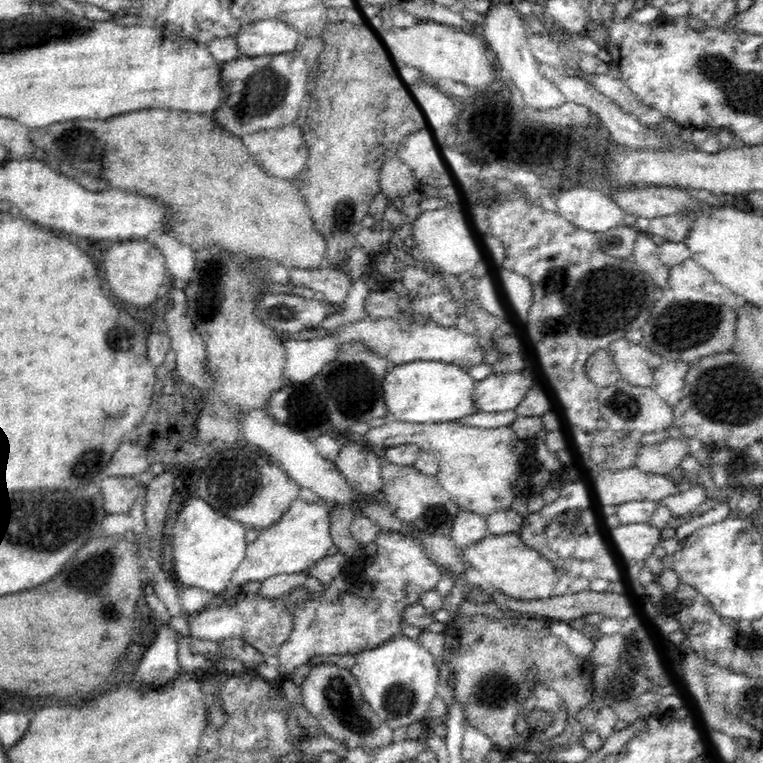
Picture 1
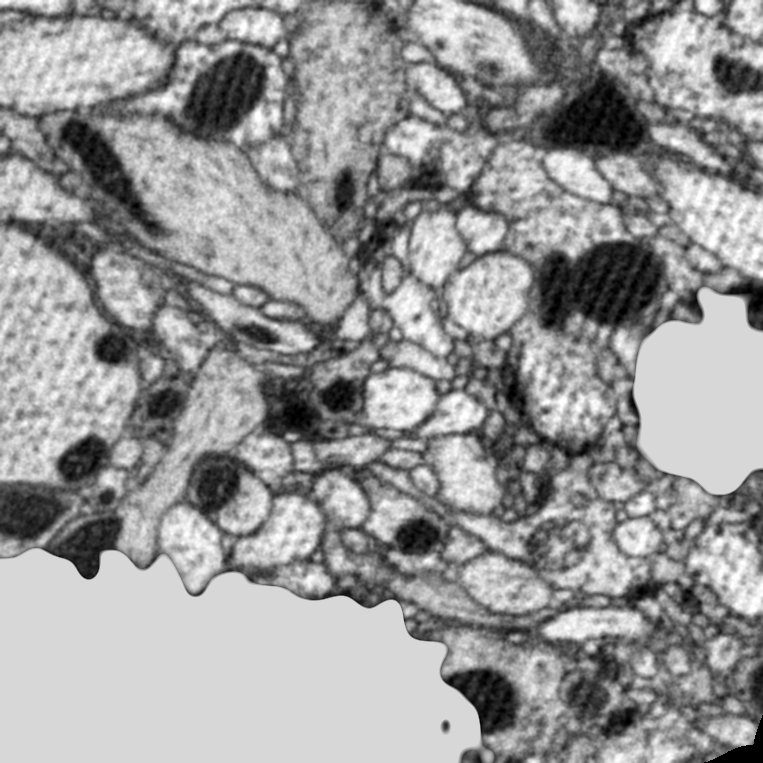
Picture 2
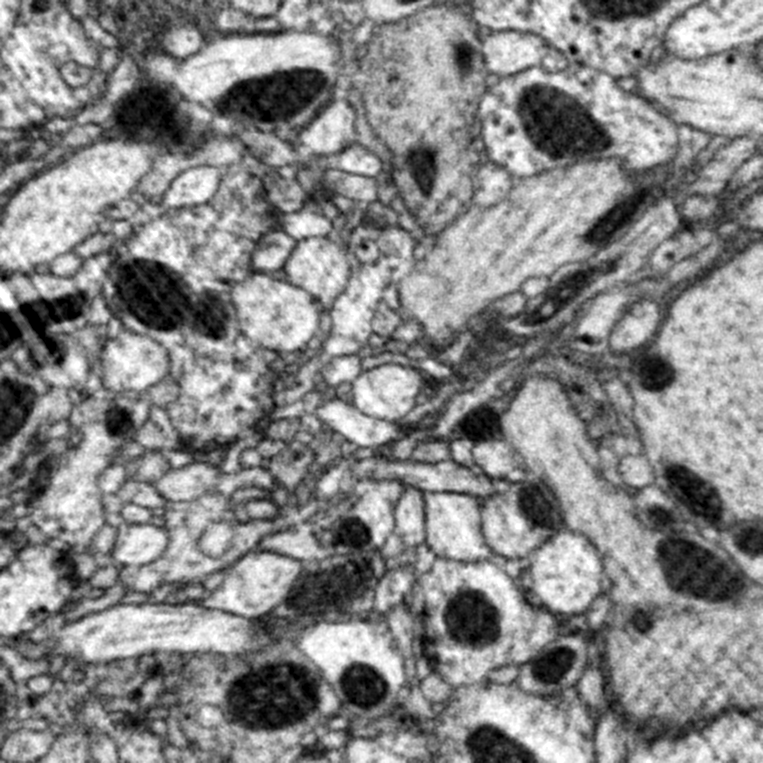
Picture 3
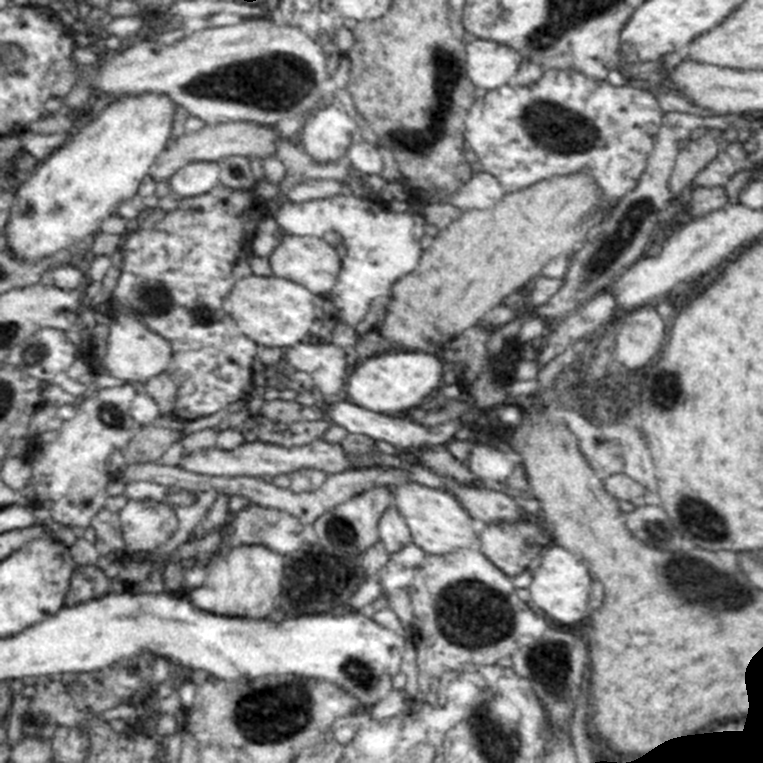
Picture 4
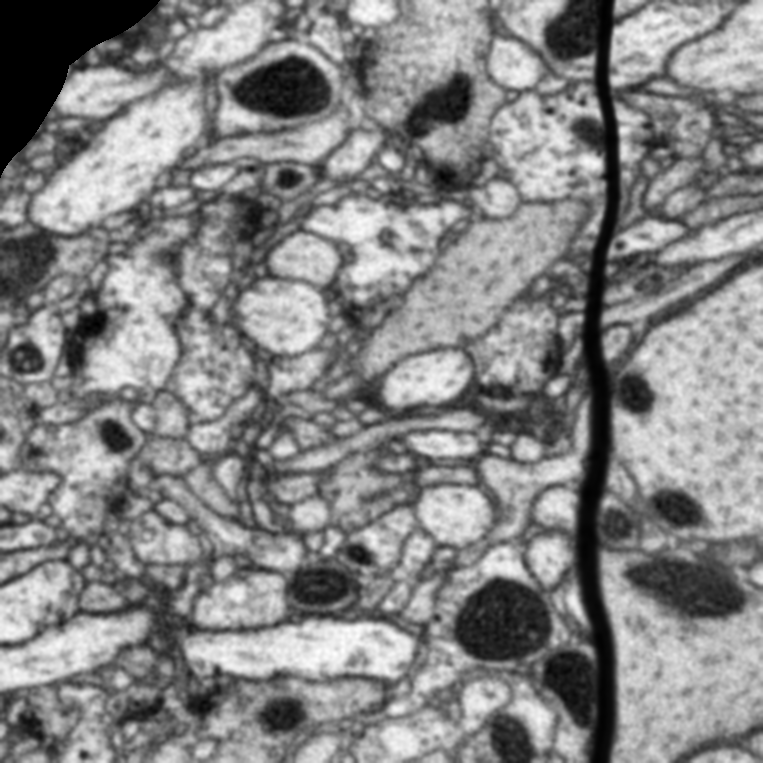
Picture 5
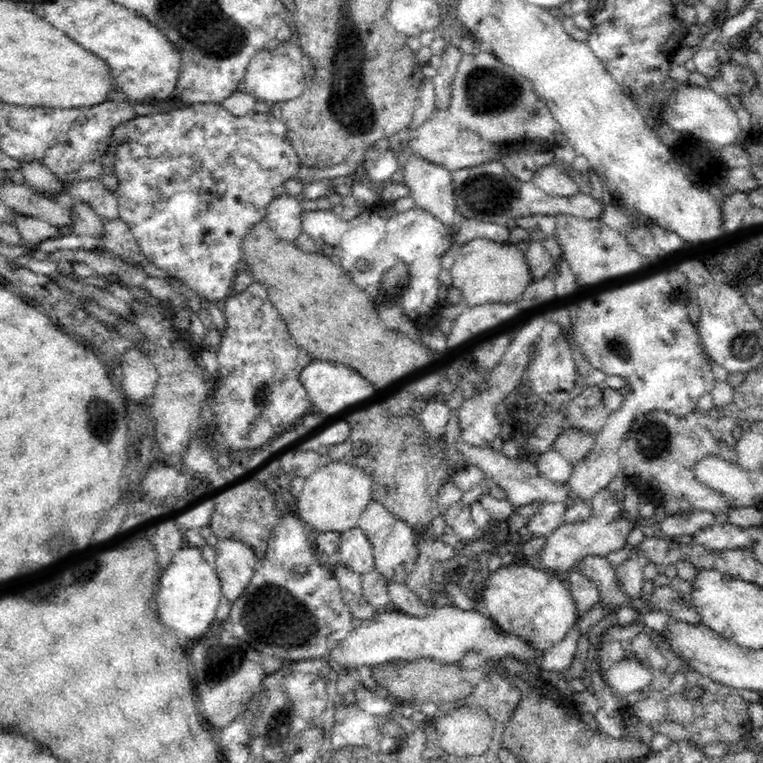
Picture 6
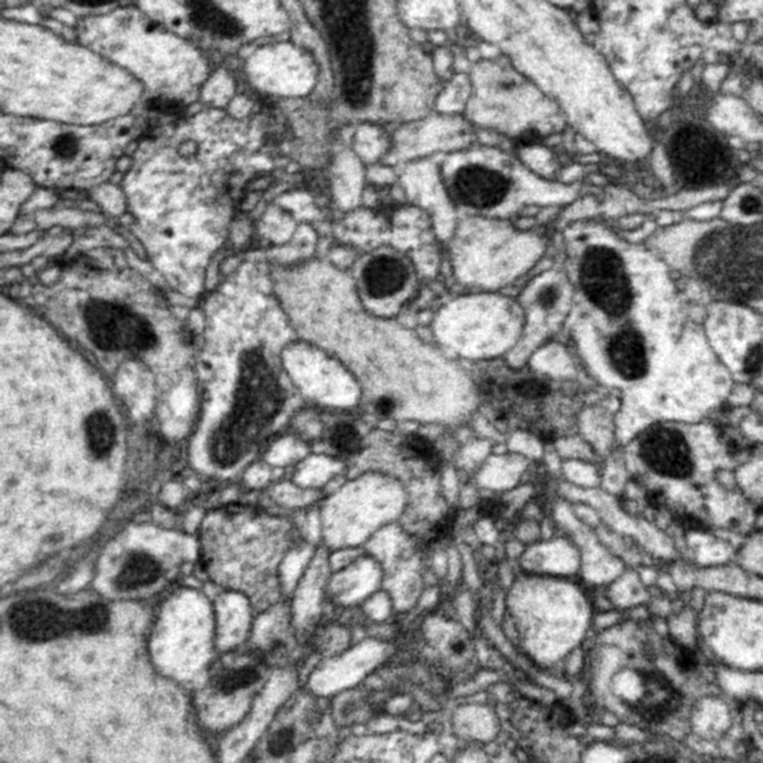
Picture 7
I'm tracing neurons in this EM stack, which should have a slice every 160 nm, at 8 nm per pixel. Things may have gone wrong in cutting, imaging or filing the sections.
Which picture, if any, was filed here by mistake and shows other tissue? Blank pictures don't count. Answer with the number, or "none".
none

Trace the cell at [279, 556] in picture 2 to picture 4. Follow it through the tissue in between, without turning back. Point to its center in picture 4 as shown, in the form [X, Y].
[436, 519]

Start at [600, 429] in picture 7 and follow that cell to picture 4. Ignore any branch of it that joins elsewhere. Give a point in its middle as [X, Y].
[159, 387]

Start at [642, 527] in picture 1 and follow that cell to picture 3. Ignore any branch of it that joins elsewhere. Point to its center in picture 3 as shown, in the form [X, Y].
[137, 544]

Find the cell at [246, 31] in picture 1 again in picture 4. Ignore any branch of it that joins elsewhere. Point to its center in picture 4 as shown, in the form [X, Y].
[488, 64]

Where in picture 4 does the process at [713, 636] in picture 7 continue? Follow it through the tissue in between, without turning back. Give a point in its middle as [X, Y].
[24, 588]

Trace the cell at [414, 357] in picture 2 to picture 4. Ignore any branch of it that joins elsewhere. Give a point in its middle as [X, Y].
[325, 364]

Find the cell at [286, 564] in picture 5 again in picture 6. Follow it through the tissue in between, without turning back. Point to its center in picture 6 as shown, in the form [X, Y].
[626, 318]

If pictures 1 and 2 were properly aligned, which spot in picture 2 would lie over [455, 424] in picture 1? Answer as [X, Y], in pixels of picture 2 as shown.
[441, 435]

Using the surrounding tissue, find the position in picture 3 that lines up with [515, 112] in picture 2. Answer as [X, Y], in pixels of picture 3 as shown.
[244, 135]

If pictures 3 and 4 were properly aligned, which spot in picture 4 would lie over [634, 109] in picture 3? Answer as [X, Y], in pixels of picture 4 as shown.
[615, 99]

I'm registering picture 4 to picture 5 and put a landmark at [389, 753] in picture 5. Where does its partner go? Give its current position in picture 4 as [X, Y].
[376, 752]

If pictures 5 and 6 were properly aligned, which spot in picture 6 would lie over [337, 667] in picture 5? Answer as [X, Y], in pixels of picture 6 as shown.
[433, 657]

